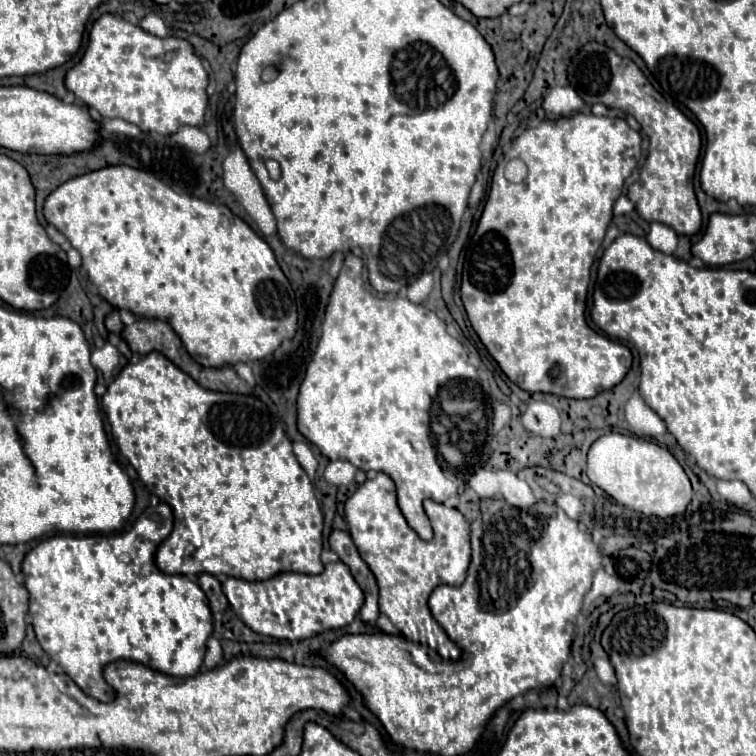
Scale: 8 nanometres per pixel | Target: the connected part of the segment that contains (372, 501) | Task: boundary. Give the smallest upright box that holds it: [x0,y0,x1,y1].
[346,474,470,660]

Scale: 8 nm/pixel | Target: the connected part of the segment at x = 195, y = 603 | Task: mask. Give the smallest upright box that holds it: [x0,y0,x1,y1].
[22,504,212,702]

